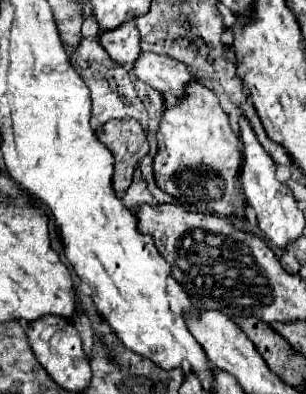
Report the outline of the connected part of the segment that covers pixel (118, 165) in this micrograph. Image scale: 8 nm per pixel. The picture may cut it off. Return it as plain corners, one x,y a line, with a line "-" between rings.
125,118
125,120
107,122
103,126
103,130
97,132
97,138
115,156
113,190
117,194
123,194
131,186
135,164
139,164
139,160
149,150
147,136
145,136
139,122
133,122
131,118

